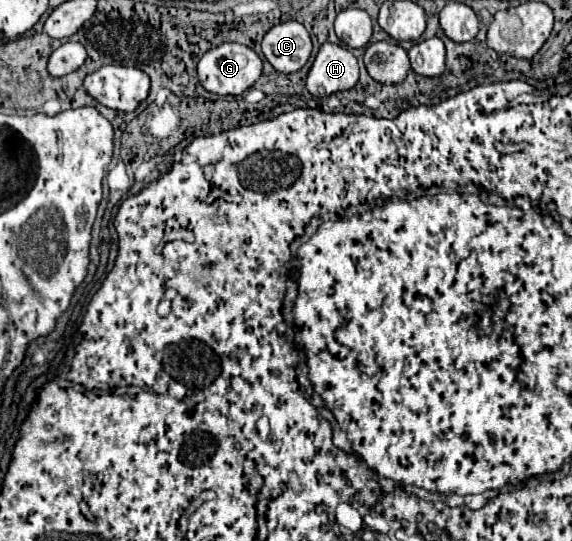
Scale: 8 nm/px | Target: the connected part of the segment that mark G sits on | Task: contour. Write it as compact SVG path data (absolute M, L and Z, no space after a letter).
M223 43L211 51L207 51L199 65L197 65L197 73L199 73L199 81L201 85L215 95L241 95L247 89L251 89L255 85L255 81L261 77L263 73L263 61L259 59L259 55L241 43Z

